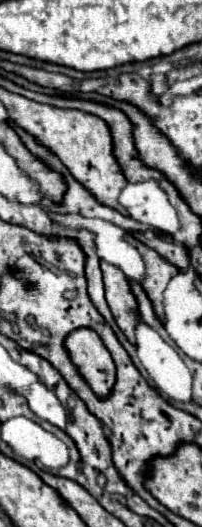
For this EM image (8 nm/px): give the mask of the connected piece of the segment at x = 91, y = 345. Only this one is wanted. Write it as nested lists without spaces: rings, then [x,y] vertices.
[[[81,327],[71,331],[63,345],[93,393],[99,399],[107,399],[115,385],[115,363],[99,335],[89,327]]]

